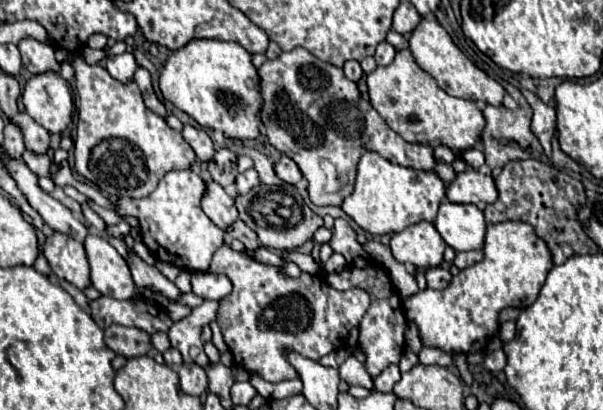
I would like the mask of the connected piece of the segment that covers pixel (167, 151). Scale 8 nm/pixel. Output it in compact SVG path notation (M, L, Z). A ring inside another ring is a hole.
M55 48L57 62L69 62L75 70L75 88L79 92L79 122L77 122L77 140L75 140L75 170L87 178L89 182L97 184L101 192L105 192L111 198L145 198L151 194L159 180L171 172L171 170L185 170L191 168L191 164L197 160L191 146L183 140L181 132L169 128L165 120L151 112L141 98L141 92L135 82L119 82L111 78L111 74L101 66L89 66L79 54L73 54L73 60L69 60L67 50Z

